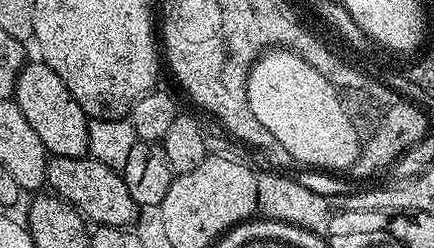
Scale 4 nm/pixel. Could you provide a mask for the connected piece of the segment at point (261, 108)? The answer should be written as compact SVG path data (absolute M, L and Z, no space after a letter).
M275 47L262 54L248 69L250 78L248 87L248 103L252 107L252 115L276 135L283 145L287 158L291 162L299 161L302 165L311 165L314 169L346 169L353 170L359 155L359 139L356 127L353 126L347 111L341 105L337 90L332 83L316 71L315 67L306 63L297 53L285 47Z

